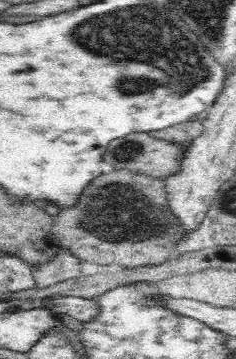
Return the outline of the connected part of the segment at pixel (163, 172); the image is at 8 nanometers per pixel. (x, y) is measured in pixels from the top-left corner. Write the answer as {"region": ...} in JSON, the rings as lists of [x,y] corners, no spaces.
{"region":[[[145,133],[131,134],[115,139],[109,149],[105,152],[105,161],[113,169],[129,169],[131,173],[145,175],[145,177],[155,177],[155,179],[166,179],[181,173],[182,161],[184,158],[185,146],[172,144]]]}

